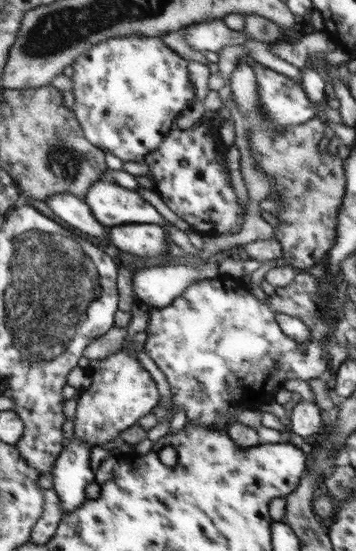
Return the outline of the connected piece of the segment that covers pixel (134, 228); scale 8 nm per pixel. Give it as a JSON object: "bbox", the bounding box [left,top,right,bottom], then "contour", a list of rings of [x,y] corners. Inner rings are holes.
{"bbox":[108,224,170,258],"contour":[[[122,224],[108,228],[112,248],[130,252],[140,258],[160,258],[170,247],[158,224]]]}

